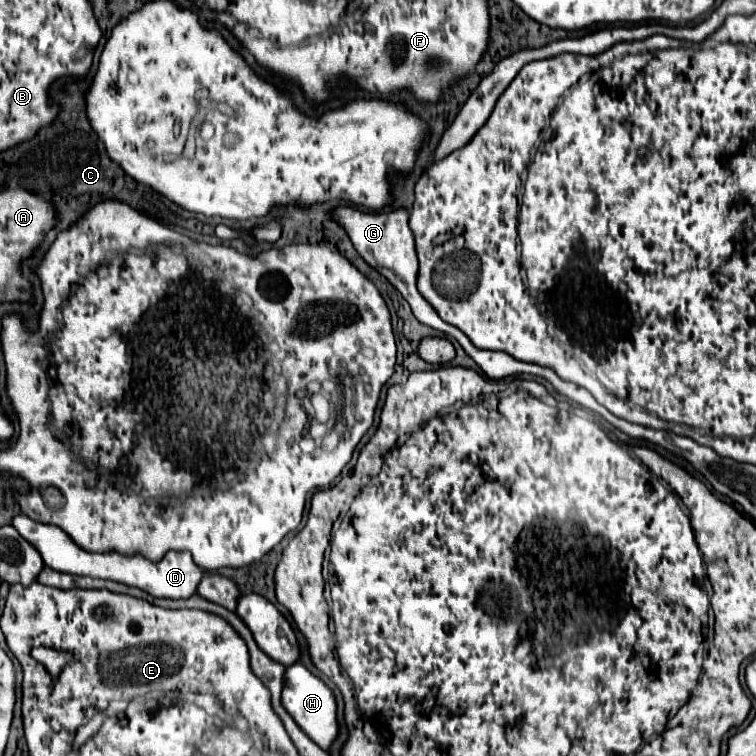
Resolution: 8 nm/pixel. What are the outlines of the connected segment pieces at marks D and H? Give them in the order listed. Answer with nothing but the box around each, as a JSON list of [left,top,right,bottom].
[[11,514,203,598],[281,664,339,750]]

